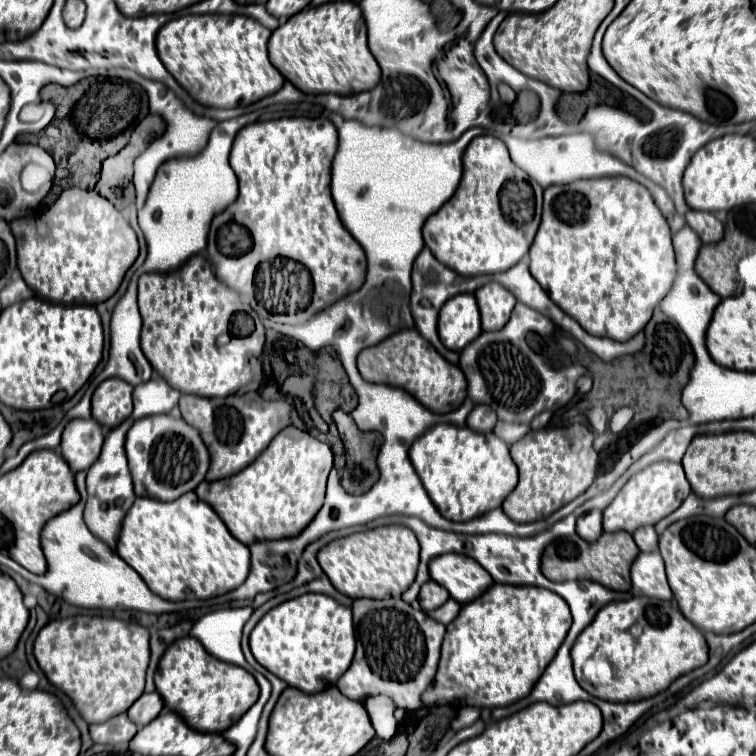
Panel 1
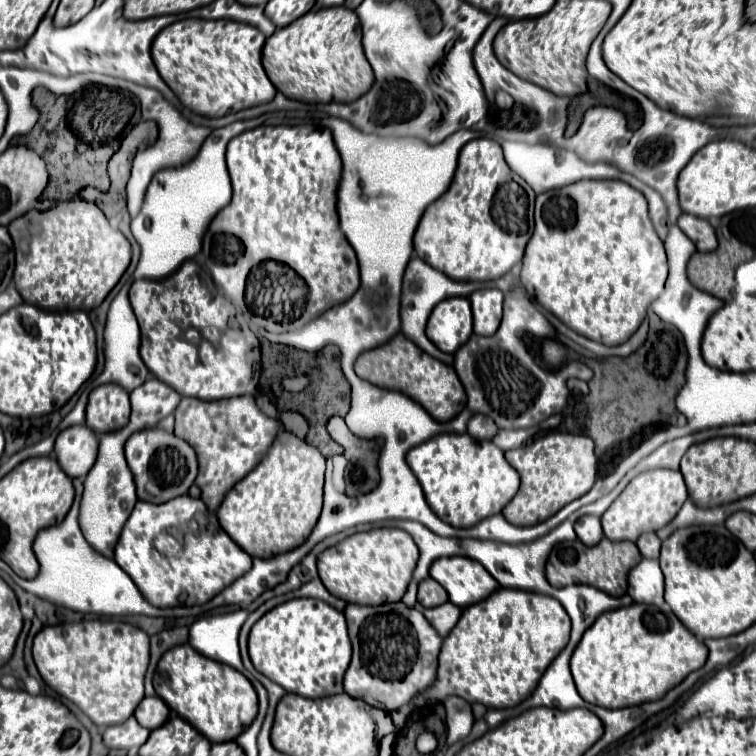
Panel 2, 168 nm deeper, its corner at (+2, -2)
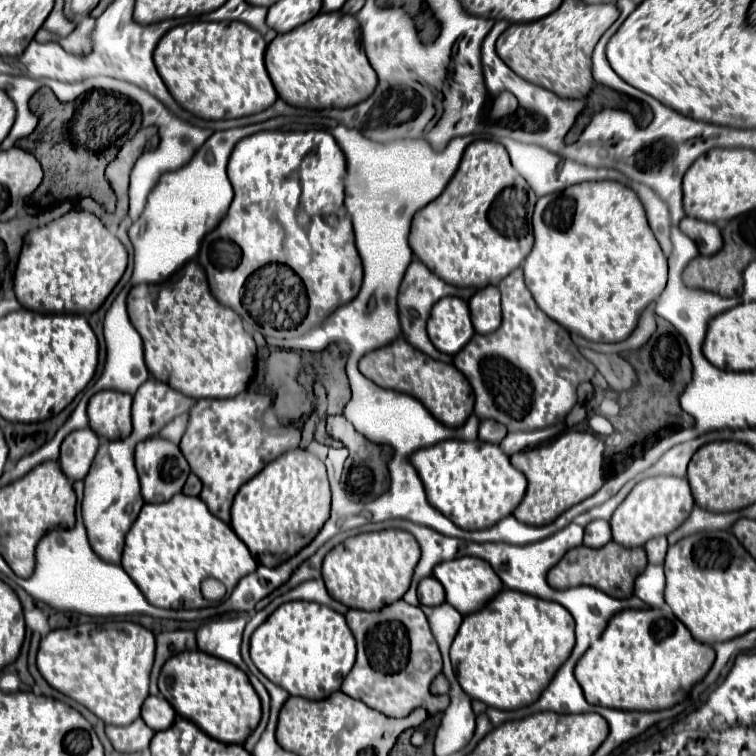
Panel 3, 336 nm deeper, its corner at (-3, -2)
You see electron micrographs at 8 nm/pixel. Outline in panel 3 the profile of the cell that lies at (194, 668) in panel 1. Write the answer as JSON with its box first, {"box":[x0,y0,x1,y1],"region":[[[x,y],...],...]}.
{"box":[158,650,260,744],"region":[[[186,650],[166,660],[158,678],[158,688],[180,716],[190,718],[190,722],[220,742],[242,744],[260,722],[260,698],[248,676],[234,664],[200,650]]]}

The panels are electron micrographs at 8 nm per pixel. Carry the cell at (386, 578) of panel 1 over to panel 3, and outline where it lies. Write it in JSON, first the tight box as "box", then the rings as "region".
{"box":[322,528,420,610],"region":[[[396,528],[366,532],[352,536],[330,550],[322,564],[322,576],[334,600],[346,604],[348,608],[378,610],[406,594],[418,560],[420,546],[412,534]]]}

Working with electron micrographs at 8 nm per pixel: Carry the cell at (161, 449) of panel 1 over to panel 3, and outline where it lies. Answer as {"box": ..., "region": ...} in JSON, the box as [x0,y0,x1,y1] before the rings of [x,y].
{"box":[134,436,190,502],"region":[[[160,436],[138,442],[138,446],[134,450],[134,460],[136,460],[138,476],[140,476],[142,498],[146,502],[168,502],[174,494],[182,492],[182,488],[190,476],[190,464],[186,464],[186,456],[182,454],[180,446],[170,440],[160,438]]]}

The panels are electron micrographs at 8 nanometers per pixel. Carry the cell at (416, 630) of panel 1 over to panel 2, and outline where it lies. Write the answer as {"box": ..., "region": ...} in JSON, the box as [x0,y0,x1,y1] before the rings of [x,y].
{"box":[343,602,443,712],"region":[[[403,602],[381,606],[347,604],[343,614],[353,644],[353,660],[343,680],[343,690],[349,696],[379,710],[393,712],[409,704],[435,682],[437,656],[443,640],[419,610],[409,608]]]}

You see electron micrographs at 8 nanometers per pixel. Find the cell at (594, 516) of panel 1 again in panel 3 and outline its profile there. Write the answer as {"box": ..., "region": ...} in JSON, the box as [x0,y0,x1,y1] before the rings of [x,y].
{"box":[584,520,612,546],"region":[[[594,520],[586,526],[586,534],[584,534],[584,544],[586,546],[604,546],[606,542],[612,540],[612,534],[610,534],[610,524],[606,520]]]}

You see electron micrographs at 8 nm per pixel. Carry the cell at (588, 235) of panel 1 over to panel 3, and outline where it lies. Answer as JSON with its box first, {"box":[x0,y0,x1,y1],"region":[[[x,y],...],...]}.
{"box":[524,180,668,342],"region":[[[612,180],[582,182],[538,198],[532,226],[536,242],[524,260],[524,278],[536,304],[568,332],[576,332],[586,340],[620,342],[628,338],[642,310],[662,294],[668,276],[666,256],[648,226],[638,196]]]}

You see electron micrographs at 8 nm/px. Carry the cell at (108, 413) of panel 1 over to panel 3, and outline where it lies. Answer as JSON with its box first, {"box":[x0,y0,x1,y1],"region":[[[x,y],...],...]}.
{"box":[88,390,132,440],"region":[[[104,390],[90,398],[88,420],[90,428],[108,440],[122,440],[132,432],[130,418],[132,396],[116,390]]]}

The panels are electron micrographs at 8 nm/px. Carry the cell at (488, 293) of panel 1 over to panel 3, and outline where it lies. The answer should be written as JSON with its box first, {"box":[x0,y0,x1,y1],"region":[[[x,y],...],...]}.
{"box":[468,286,502,334],"region":[[[486,286],[478,290],[468,300],[468,306],[470,306],[474,330],[478,334],[490,334],[498,330],[502,322],[502,310],[500,310],[500,290],[496,286]]]}

